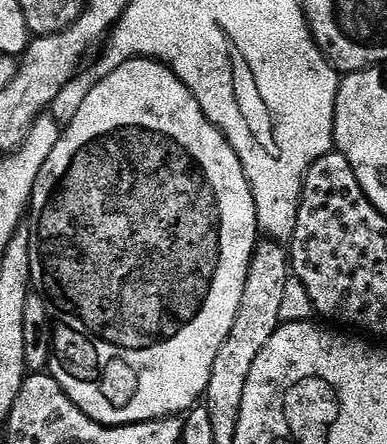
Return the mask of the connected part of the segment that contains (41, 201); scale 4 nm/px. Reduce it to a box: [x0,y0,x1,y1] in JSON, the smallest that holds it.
[25,60,261,426]

